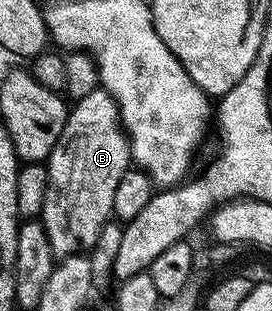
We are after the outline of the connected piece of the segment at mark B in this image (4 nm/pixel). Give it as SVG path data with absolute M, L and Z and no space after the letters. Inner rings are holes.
M101 86L70 105L65 130L61 130L61 138L57 138L57 146L53 146L45 163L49 186L45 190L45 206L41 219L45 232L49 234L49 246L53 246L53 254L62 258L89 250L97 242L101 226L105 226L112 219L113 197L117 186L133 164L131 142L123 127L123 119L119 116L117 102Z

